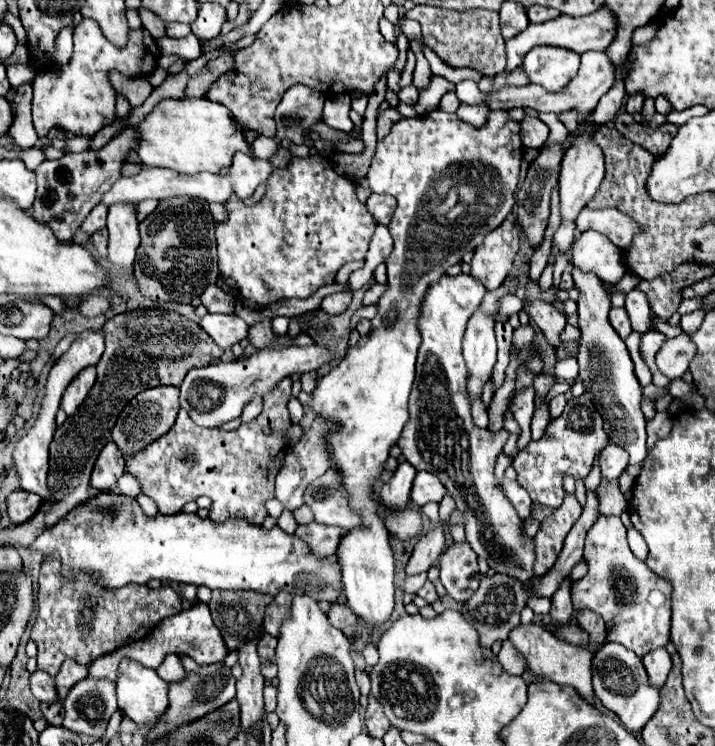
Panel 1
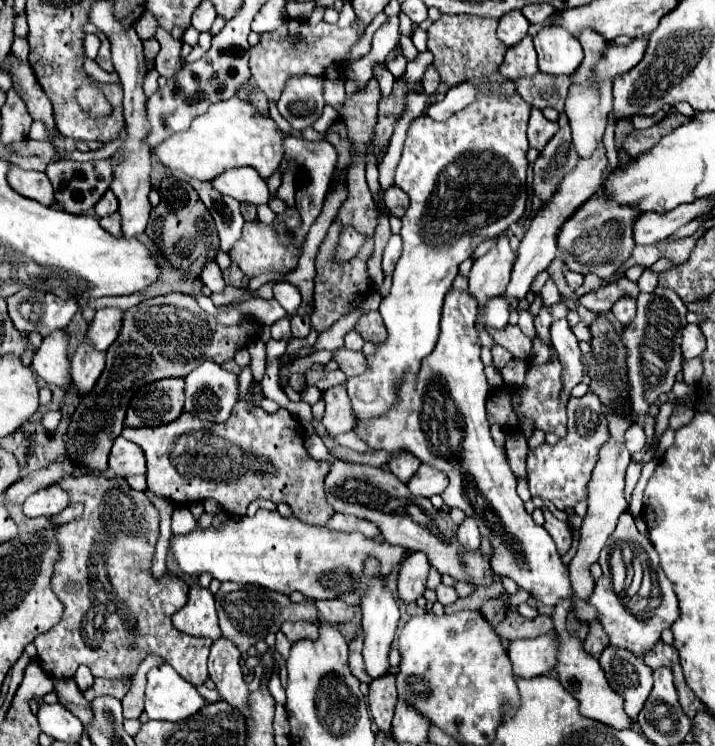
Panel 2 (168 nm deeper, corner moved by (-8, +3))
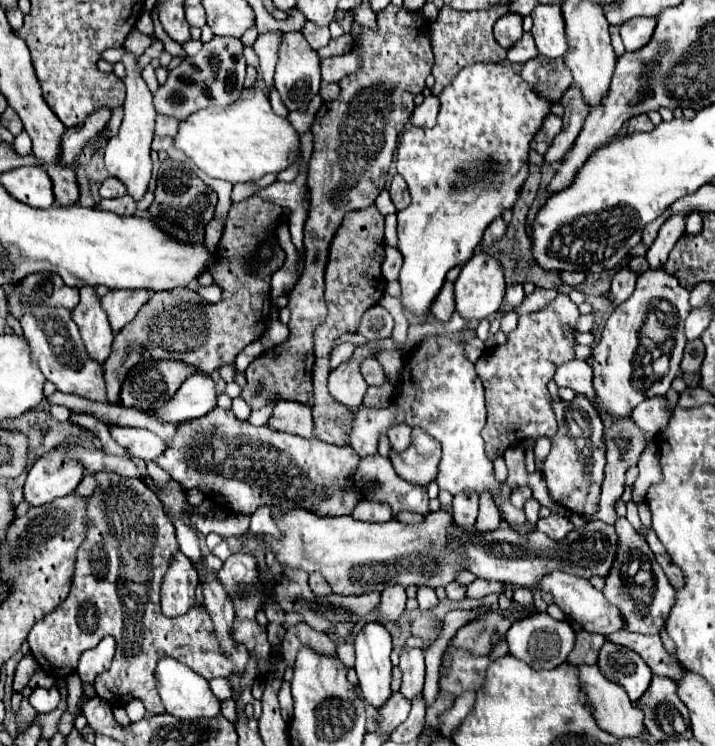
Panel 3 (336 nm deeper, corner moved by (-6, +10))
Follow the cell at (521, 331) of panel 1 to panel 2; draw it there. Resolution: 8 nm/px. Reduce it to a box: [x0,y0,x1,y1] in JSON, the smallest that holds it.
[490,326,532,358]

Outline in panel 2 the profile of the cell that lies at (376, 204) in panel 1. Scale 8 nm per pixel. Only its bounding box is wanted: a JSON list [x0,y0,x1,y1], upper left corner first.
[384,186,410,218]

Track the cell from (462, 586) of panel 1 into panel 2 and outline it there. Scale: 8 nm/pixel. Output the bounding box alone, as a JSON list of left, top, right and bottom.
[458,516,480,552]

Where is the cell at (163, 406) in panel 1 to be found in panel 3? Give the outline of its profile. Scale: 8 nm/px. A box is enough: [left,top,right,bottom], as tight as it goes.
[120,361,196,411]

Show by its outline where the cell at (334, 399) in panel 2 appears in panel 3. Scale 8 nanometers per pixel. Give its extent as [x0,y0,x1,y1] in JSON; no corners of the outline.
[328,347,378,411]

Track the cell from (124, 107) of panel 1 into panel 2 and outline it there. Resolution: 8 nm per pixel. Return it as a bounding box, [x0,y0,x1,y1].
[143,68,160,97]

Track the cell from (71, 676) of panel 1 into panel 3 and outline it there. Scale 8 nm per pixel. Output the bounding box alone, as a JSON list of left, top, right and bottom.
[76,637,116,683]

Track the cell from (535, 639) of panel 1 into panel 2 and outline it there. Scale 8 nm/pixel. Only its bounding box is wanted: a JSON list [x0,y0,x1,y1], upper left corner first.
[552,600,632,730]

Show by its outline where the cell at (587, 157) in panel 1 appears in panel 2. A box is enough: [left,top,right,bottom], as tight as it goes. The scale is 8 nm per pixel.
[565,28,613,156]

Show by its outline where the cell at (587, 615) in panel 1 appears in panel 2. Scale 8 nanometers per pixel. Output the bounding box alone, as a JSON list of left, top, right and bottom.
[582,622,608,658]

